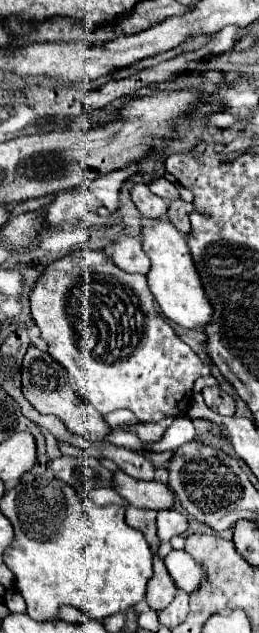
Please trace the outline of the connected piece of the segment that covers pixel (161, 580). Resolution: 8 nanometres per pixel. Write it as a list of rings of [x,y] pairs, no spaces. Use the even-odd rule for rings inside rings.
[[[157,557],[153,559],[153,569],[155,569],[155,573],[153,573],[153,577],[149,579],[149,583],[147,583],[145,601],[147,601],[147,605],[149,605],[151,609],[161,611],[161,609],[165,609],[165,607],[173,601],[177,587],[175,587],[175,583],[173,583],[173,579],[169,577],[163,561],[159,561]]]

